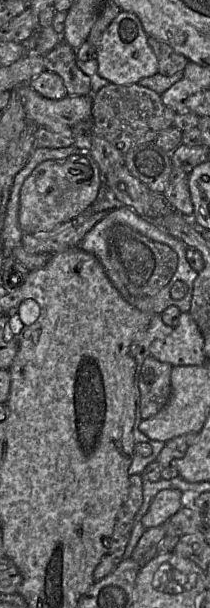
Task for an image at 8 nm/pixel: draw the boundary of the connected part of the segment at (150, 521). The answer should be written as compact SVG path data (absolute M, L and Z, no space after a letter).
M164 489L159 491L151 502L150 508L142 518L145 529L163 525L171 516L183 506L182 491L178 489Z

